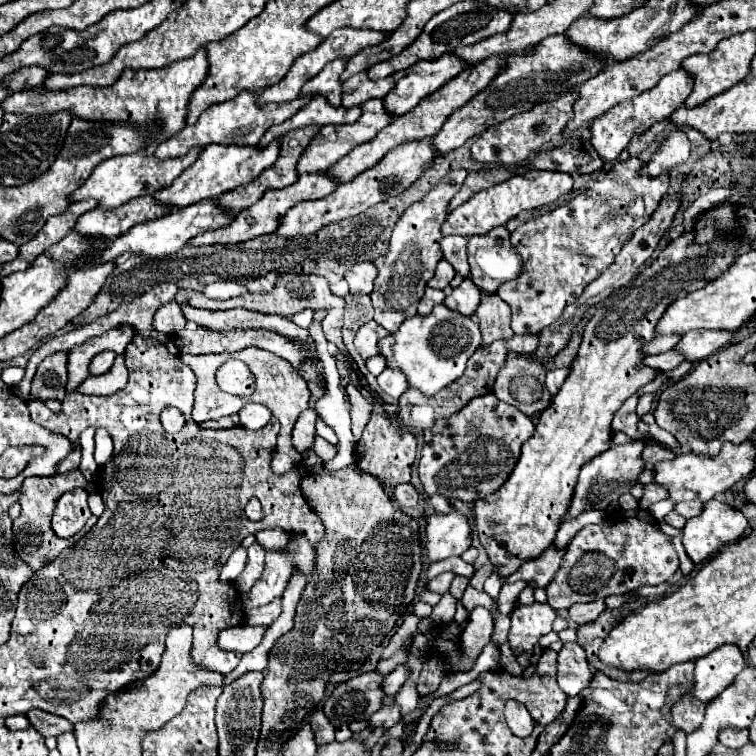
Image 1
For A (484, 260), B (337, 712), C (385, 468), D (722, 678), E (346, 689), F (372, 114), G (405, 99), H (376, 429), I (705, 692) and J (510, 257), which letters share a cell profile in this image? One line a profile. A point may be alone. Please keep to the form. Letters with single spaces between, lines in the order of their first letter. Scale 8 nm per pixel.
A J
B E
C H
D I
F
G

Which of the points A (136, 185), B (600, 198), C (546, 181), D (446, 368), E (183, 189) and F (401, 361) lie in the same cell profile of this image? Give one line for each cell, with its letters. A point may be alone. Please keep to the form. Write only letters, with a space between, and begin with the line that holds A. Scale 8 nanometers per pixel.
A
B
C
D F
E

